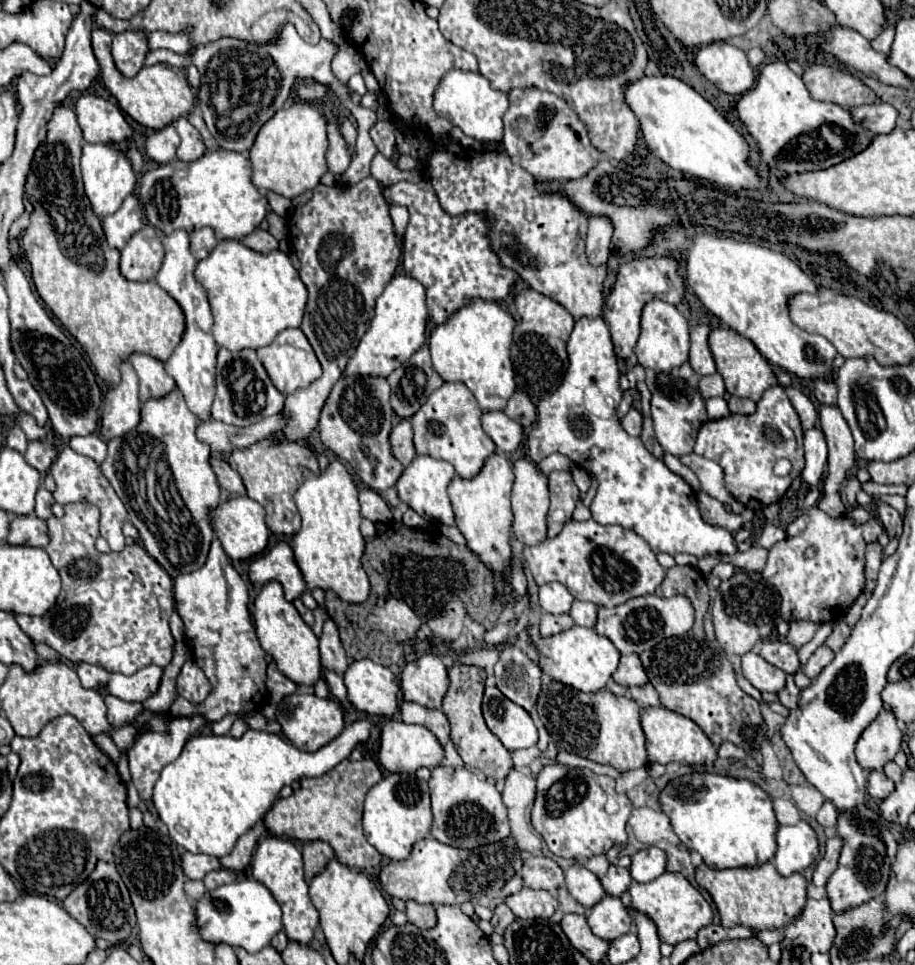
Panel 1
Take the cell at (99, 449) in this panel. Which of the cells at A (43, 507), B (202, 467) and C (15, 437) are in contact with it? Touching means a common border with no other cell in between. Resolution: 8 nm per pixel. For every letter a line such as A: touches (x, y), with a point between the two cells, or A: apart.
A: apart
B: touches (106, 452)
C: apart

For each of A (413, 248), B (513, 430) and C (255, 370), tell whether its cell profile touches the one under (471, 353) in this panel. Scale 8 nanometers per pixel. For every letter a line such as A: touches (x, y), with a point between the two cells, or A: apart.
A: touches (465, 304)
B: touches (492, 409)
C: apart

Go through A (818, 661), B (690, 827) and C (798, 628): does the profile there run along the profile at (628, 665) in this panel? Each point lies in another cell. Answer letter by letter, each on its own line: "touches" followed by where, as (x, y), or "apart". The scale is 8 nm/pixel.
A: apart
B: apart
C: apart

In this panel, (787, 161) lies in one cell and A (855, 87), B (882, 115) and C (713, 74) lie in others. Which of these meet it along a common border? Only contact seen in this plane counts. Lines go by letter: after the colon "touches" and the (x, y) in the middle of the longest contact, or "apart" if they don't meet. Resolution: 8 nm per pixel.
A: touches (821, 100)
B: touches (861, 123)
C: touches (751, 87)

